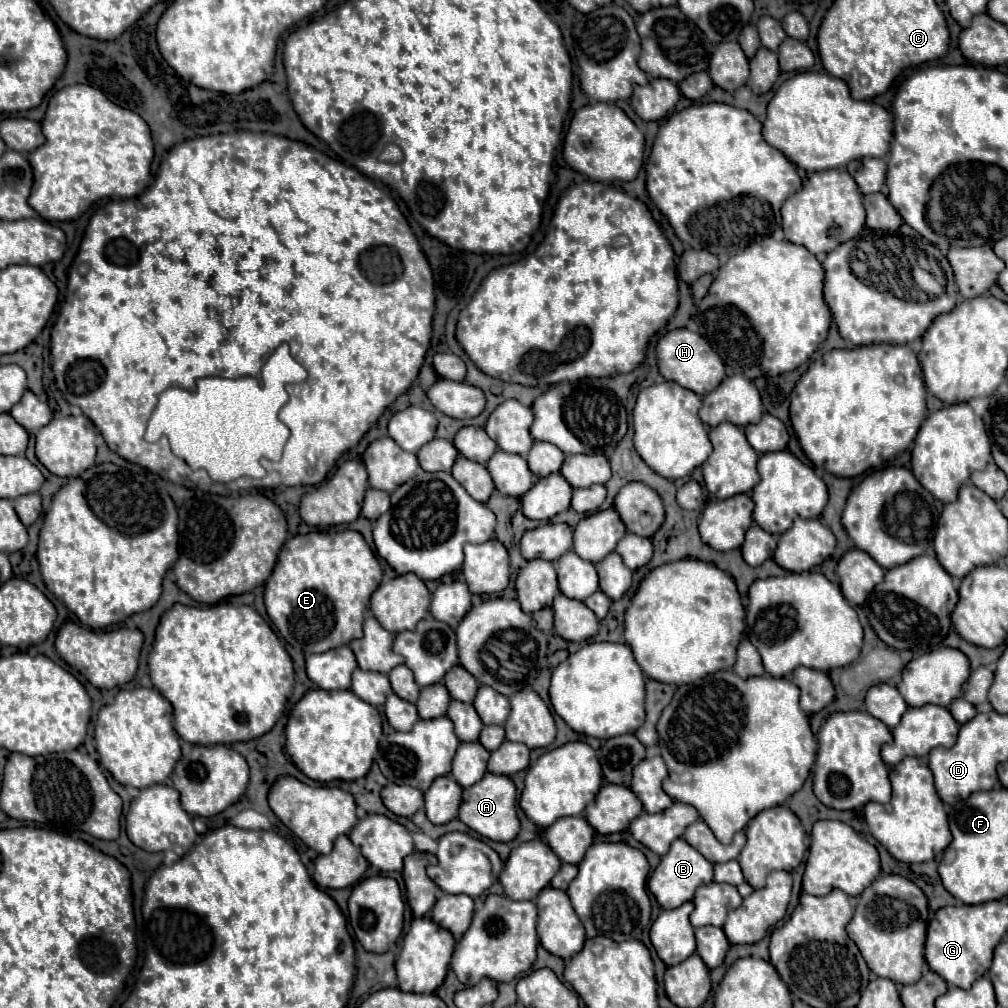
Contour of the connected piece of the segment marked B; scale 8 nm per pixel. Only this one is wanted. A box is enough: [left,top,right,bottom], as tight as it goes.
[648,838,714,910]

